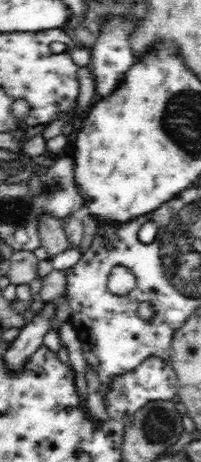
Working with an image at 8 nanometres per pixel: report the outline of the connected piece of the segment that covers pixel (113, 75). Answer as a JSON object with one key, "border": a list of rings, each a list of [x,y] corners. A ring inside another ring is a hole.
{"border":[[[110,18],[91,46],[90,68],[100,98],[108,98],[120,86],[124,74],[134,64],[134,54],[130,54],[131,46],[126,34],[128,30],[134,30],[136,25],[136,20]]]}

